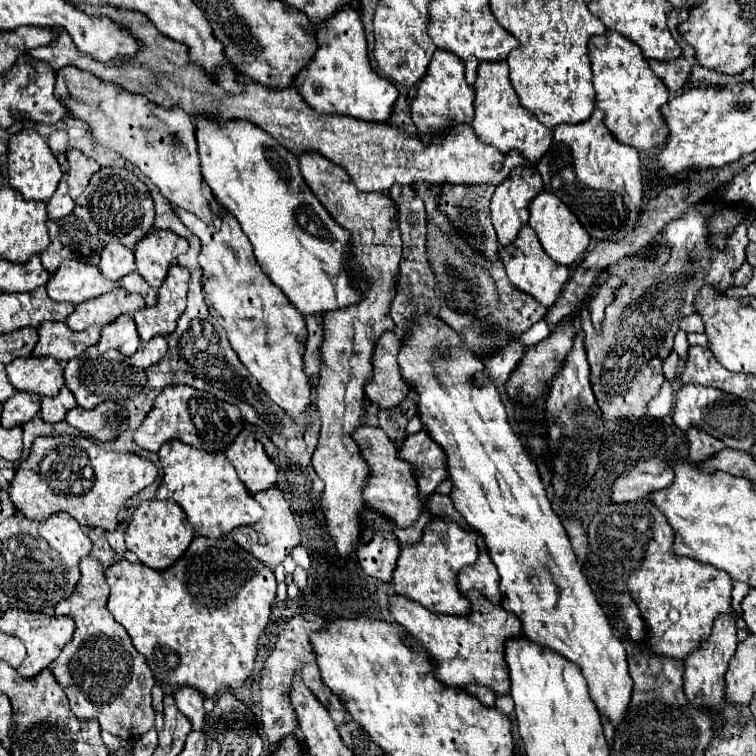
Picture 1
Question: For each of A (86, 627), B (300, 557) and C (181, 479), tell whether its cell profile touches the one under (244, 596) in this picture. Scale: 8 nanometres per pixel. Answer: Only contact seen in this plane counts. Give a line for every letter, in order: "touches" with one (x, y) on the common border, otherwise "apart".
A: touches (125, 628)
B: apart
C: touches (212, 537)

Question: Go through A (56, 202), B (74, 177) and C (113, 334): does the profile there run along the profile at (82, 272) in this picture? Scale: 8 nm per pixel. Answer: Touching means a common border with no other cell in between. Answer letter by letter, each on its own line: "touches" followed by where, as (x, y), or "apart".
A: apart
B: apart
C: apart

